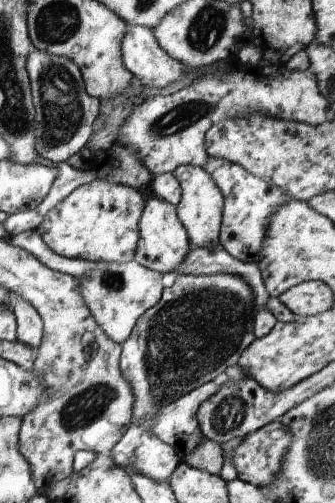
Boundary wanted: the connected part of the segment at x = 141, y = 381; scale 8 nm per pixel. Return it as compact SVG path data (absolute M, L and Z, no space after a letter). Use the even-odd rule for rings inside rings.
M218 273L213 275L202 275L196 276L193 274L179 275L171 287L164 287L161 299L153 305L152 308L149 308L135 324L131 335L122 343L122 352L120 355L120 368L123 377L130 383L132 387L132 392L135 396L134 408L131 418L131 423L128 425L123 437L113 446L111 451L111 457L114 462L123 469L131 467L133 470L136 470L139 474L143 474L148 478L152 478L156 482L164 482L165 480L171 477L171 474L174 472L174 469L177 469L177 466L181 462L181 458L177 456L174 447L166 444L162 439L159 439L157 436L152 434L152 427L150 422L158 416L160 408L165 407L167 404L175 401L177 398L183 397L186 393L205 385L211 381L219 380L224 378L226 369L229 366L234 366L238 363L239 357L251 342L256 338L253 334L253 319L256 314L256 301L255 294L251 289L251 286L242 278L236 275L231 275L228 273Z

